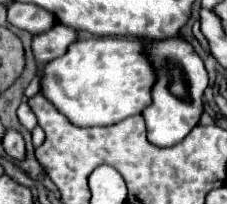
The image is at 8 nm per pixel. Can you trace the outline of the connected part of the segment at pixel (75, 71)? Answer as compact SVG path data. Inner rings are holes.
M90 38L72 42L64 56L48 62L40 74L40 94L74 126L110 126L118 124L132 114L140 114L150 100L150 88L154 82L154 72L150 62L144 58L142 44L134 38Z

